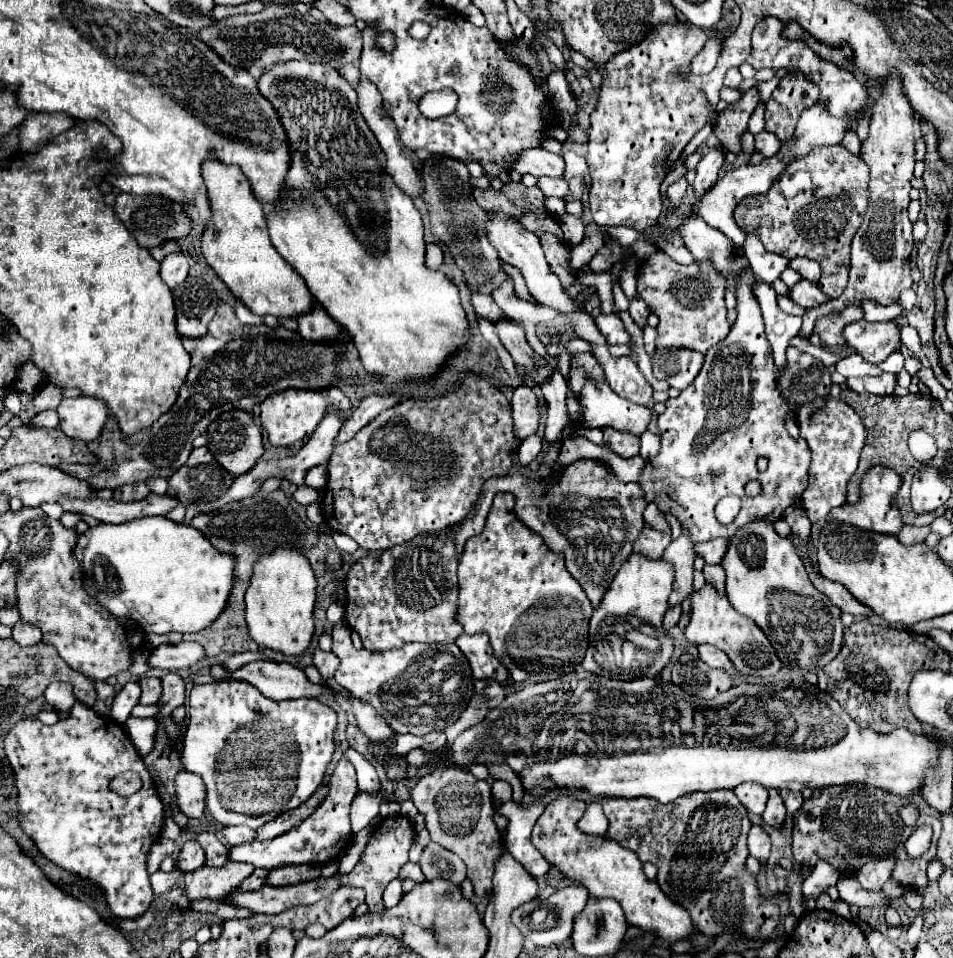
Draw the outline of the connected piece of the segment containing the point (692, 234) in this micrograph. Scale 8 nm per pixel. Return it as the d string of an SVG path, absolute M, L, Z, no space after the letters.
M695 215L695 219L687 219L683 217L683 223L681 223L683 231L681 231L681 237L683 237L683 243L685 247L693 253L693 257L697 261L709 261L715 271L719 271L725 279L725 302L728 310L734 309L737 305L737 285L739 285L739 277L743 275L745 269L749 269L749 263L747 263L747 257L743 255L741 249L737 249L731 239L727 239L721 231L715 231L713 227L709 227L699 215Z

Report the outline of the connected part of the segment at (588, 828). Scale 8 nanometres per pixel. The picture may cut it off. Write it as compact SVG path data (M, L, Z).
M591 801L591 805L587 806L583 817L577 823L577 827L583 831L583 833L589 833L589 835L603 835L608 829L608 821L603 813L603 808L598 801Z

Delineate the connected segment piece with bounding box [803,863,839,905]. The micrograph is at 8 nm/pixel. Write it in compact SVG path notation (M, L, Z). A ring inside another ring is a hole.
M819 863L803 883L803 905L807 897L819 897L823 891L827 891L827 887L835 885L837 879L839 871L835 871L835 867L831 867L829 863Z

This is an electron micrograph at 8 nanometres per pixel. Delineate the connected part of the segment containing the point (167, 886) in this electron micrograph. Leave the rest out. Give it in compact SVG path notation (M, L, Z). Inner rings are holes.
M157 871L151 875L151 887L153 887L153 893L155 895L161 895L161 893L167 893L171 891L171 887L175 885L175 879L177 879L177 871L171 871L171 873L163 873L163 871Z

